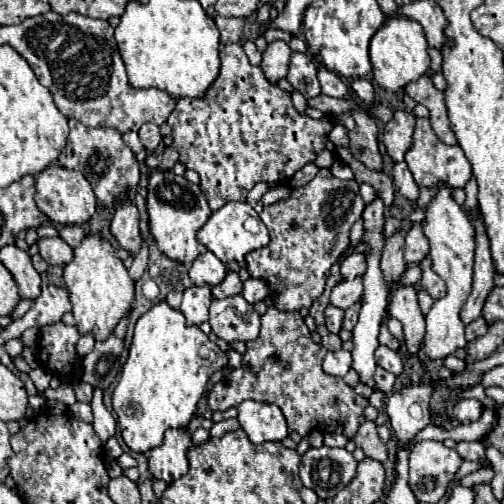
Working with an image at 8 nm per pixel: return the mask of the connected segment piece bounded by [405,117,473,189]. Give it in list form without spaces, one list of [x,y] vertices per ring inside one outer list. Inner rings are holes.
[[[421,117],[417,119],[413,145],[405,153],[405,163],[409,165],[409,171],[413,173],[419,187],[431,187],[437,181],[447,181],[453,189],[457,189],[457,187],[465,187],[465,183],[473,177],[471,165],[469,165],[465,153],[461,151],[461,147],[459,145],[449,147],[449,145],[441,143],[429,125],[429,119],[421,119]]]

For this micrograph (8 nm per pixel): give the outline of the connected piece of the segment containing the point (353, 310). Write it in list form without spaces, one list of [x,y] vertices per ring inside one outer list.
[[[357,301],[355,305],[351,305],[347,311],[345,311],[345,319],[343,319],[343,329],[353,329],[355,323],[357,323],[357,315],[359,315],[359,309],[361,309],[361,301]]]

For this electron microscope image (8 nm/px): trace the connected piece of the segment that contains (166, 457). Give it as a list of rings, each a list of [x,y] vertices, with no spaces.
[[[167,429],[163,443],[151,449],[147,455],[153,479],[161,479],[169,485],[185,475],[189,469],[187,451],[191,445],[191,437],[185,429]]]

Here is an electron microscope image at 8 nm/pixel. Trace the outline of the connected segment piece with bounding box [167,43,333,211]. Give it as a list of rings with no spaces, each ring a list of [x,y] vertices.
[[[227,43],[221,47],[221,71],[205,97],[177,99],[177,105],[167,123],[173,129],[173,147],[179,151],[179,163],[199,173],[201,191],[211,211],[221,209],[227,201],[245,201],[251,187],[259,181],[289,183],[295,171],[299,171],[307,163],[313,163],[317,153],[325,149],[327,133],[333,127],[329,117],[317,121],[299,115],[291,103],[291,95],[277,85],[271,85],[265,79],[261,67],[253,67],[243,47],[237,43]]]

